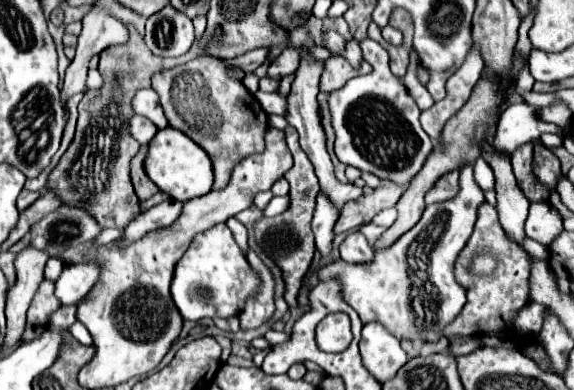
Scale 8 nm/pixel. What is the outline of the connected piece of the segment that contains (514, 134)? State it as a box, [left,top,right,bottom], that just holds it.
[492,103,558,157]

